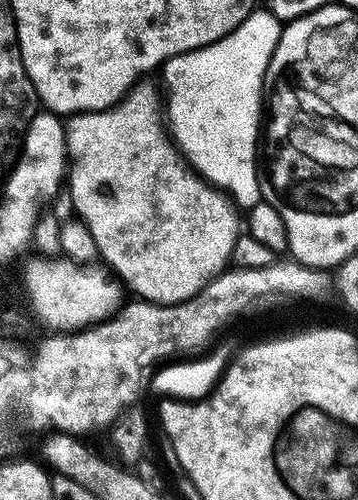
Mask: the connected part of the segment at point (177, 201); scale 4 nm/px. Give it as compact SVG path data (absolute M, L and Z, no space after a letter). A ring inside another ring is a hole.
M139 82L126 93L126 97L118 104L105 108L103 112L79 112L65 121L66 151L68 155L68 192L70 200L74 203L77 219L88 226L92 238L96 238L99 257L104 261L105 267L127 289L135 292L135 297L153 304L176 304L192 298L197 292L231 263L232 246L236 246L236 238L240 234L240 216L235 205L225 192L212 184L207 184L189 164L186 163L181 152L168 137L164 129L164 112L160 107L158 96L152 85Z

